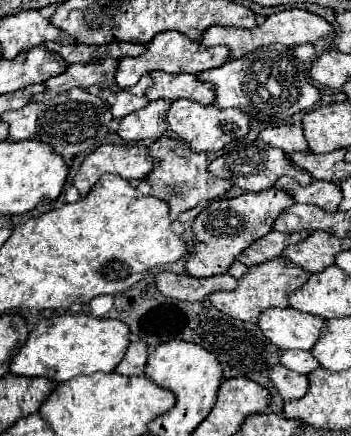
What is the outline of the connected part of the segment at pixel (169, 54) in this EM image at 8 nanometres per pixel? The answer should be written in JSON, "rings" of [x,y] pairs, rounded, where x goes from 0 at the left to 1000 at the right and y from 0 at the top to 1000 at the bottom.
{"rings":[[[464,71],[447,76],[436,85],[436,94],[413,108],[413,122],[396,131],[356,131],[339,140],[333,149],[333,172],[328,186],[345,204],[385,195],[396,186],[402,172],[430,167],[430,163],[470,163],[470,167],[573,167],[590,158],[613,158],[630,154],[635,144],[652,140],[652,117],[641,108],[578,108],[544,89],[533,89],[527,80],[516,80],[510,71]]]}

